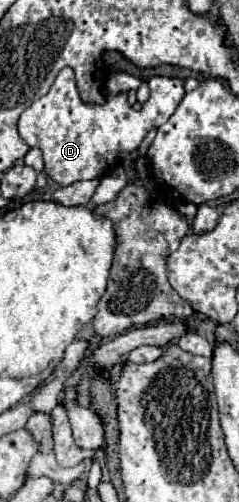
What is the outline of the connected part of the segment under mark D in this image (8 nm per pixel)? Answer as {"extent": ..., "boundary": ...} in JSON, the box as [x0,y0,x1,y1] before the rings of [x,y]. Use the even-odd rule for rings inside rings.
{"extent":[19,69,185,185],"boundary":[[[63,69],[53,87],[45,97],[35,101],[23,111],[19,119],[19,135],[31,145],[43,151],[45,173],[59,185],[71,185],[81,179],[95,179],[109,173],[127,153],[135,151],[143,137],[153,129],[161,127],[177,109],[185,95],[183,81],[171,77],[149,79],[149,101],[135,111],[127,103],[127,93],[111,97],[105,93],[103,105],[87,105],[81,101],[75,87],[73,69]]]}

